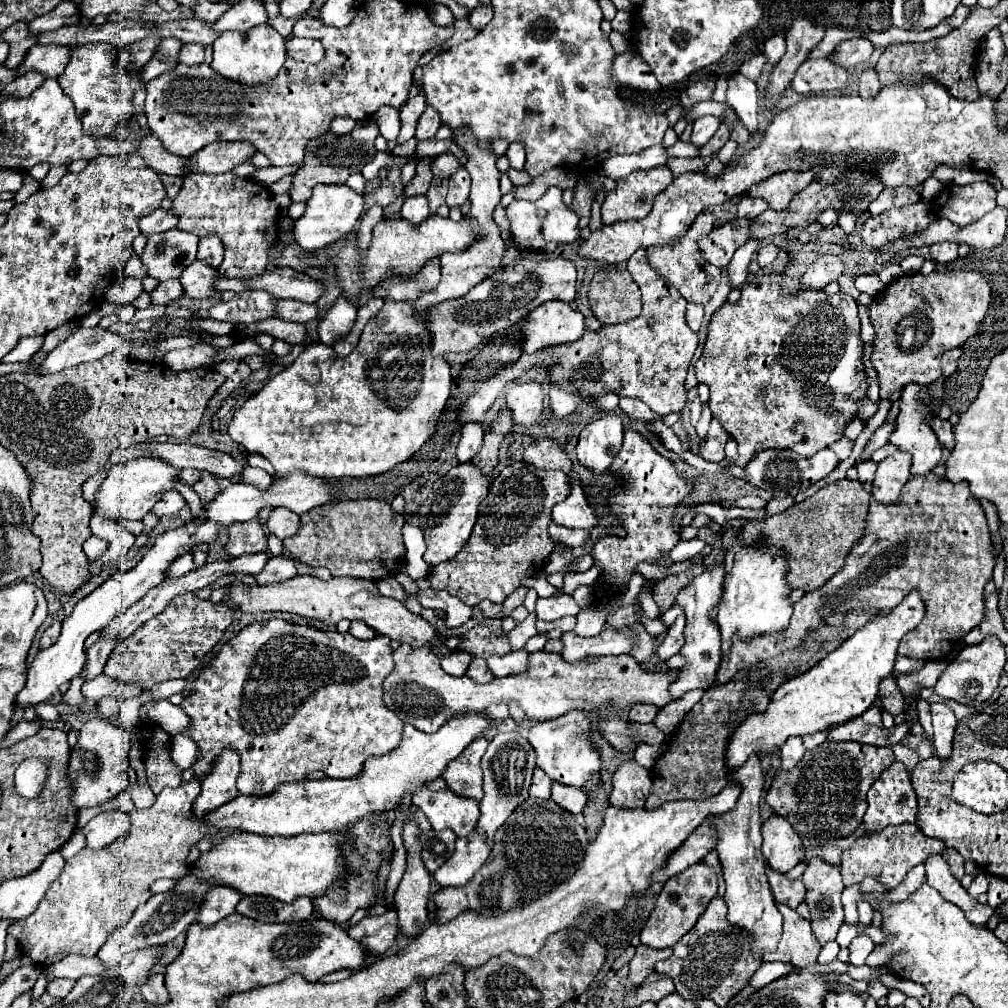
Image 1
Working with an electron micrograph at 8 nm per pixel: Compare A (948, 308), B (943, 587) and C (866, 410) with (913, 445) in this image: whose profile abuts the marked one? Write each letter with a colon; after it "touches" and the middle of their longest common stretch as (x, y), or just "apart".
A: touches (912, 382)
B: touches (920, 474)
C: apart

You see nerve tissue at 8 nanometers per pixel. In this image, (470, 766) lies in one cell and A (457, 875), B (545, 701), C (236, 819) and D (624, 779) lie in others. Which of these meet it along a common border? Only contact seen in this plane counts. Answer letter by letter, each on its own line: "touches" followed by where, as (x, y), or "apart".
A: apart
B: apart
C: touches (459, 753)
D: apart

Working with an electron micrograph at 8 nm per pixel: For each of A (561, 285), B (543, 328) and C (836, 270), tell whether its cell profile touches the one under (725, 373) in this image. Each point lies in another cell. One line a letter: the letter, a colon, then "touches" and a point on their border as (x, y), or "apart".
A: apart
B: apart
C: touches (807, 291)

